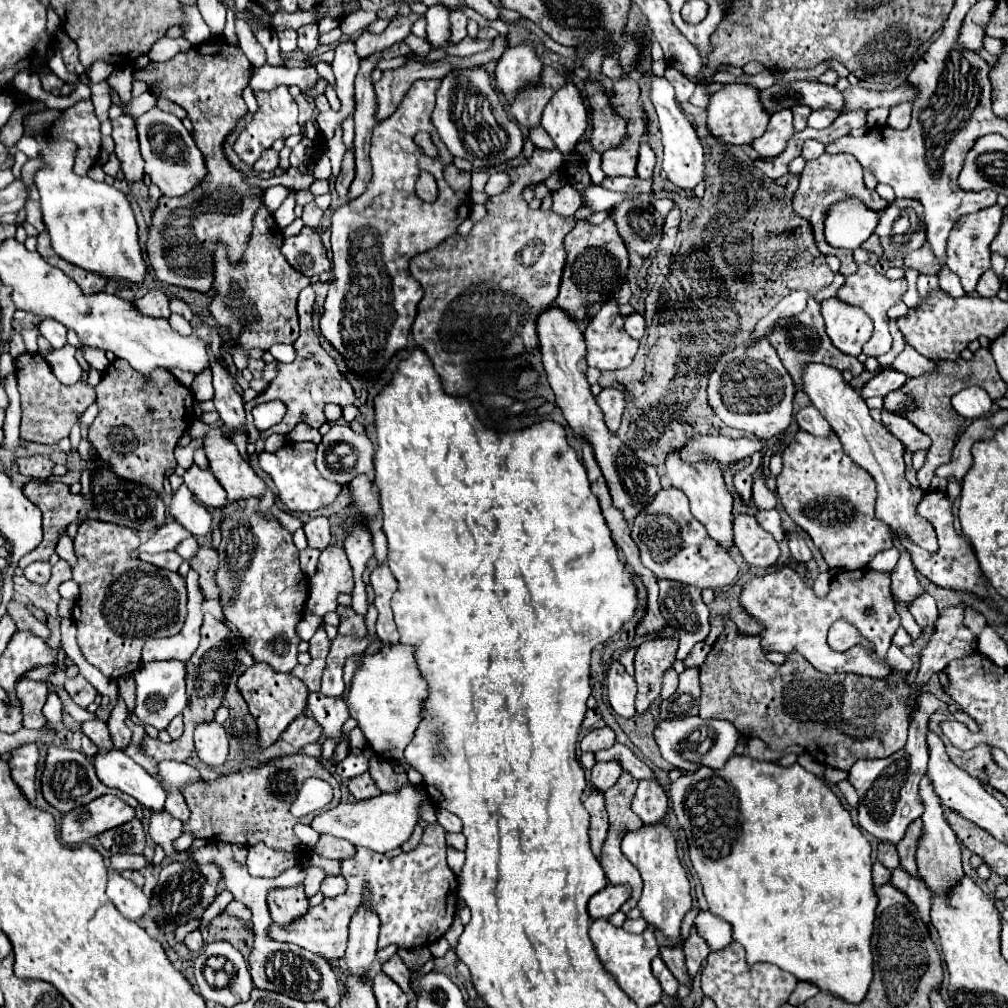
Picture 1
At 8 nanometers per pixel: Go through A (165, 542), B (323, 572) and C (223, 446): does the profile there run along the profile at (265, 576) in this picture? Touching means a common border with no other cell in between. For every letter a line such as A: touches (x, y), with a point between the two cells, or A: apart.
A: apart
B: touches (307, 595)
C: touches (249, 497)

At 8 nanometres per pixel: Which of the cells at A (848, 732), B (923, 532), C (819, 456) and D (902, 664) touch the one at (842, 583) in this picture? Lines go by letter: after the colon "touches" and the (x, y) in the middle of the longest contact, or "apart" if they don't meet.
A: touches (844, 672)
B: apart
C: touches (855, 569)
D: touches (889, 665)

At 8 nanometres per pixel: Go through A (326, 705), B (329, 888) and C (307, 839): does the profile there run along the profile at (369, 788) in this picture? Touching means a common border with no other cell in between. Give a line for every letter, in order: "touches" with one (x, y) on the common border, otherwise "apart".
A: apart
B: apart
C: apart

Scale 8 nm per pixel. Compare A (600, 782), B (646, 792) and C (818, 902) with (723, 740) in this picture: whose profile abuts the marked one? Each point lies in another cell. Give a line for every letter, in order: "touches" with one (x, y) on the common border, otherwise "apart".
A: apart
B: apart
C: touches (709, 766)

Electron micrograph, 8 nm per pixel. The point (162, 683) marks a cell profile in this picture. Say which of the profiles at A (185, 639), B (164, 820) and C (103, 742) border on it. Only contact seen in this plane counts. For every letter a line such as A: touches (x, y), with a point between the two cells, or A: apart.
A: touches (163, 660)
B: apart
C: apart

